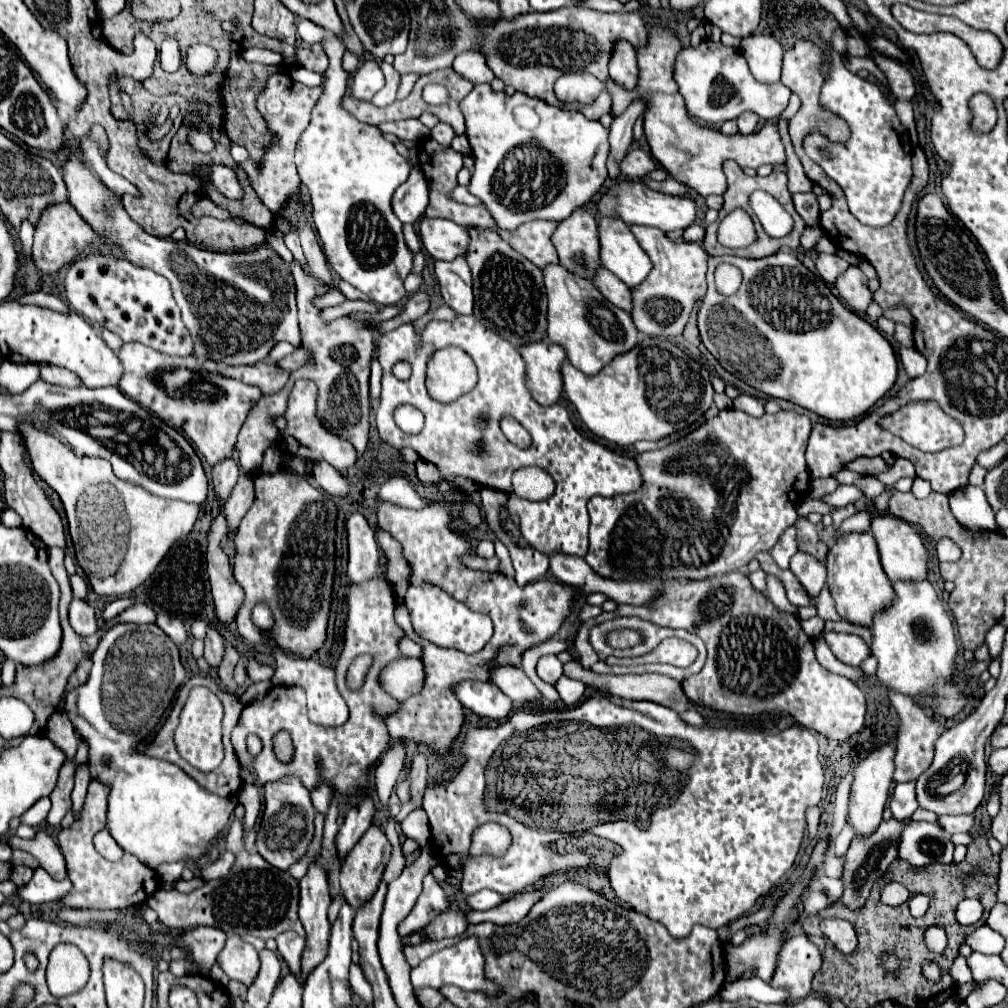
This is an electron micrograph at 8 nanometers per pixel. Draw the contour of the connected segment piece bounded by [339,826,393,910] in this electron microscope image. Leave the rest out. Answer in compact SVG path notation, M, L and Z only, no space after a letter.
M375 826L363 834L363 838L359 840L359 844L355 844L355 848L351 848L351 852L347 854L347 860L341 864L341 874L339 874L341 892L345 896L345 902L351 904L351 908L355 908L355 910L361 908L377 892L381 874L391 858L391 852L393 852L393 848L391 848L387 836Z

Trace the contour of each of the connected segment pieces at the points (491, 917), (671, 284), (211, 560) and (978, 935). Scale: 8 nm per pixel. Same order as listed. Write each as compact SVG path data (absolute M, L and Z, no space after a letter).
M539 886L535 890L529 890L529 892L517 894L513 898L507 898L505 902L501 902L499 906L491 908L491 910L485 910L485 912L475 912L475 910L465 912L465 918L471 924L485 922L485 920L495 922L499 926L513 924L513 922L519 922L531 910L531 906L535 904L535 900L539 900L543 894L545 894L545 886Z
M631 226L631 232L637 236L637 242L653 262L653 270L647 280L633 290L633 322L639 332L649 336L679 336L689 320L693 304L707 290L707 260L709 254L701 244L693 242L671 242L665 232L651 226Z
M219 514L212 522L208 536L207 554L205 554L215 610L223 624L229 624L237 616L237 612L243 604L243 588L239 588L235 584L231 564L220 546L221 540L228 536L227 530L225 516Z
M983 924L965 938L965 944L969 944L971 950L981 952L981 954L1001 954L1005 940L999 932L991 930L987 924Z

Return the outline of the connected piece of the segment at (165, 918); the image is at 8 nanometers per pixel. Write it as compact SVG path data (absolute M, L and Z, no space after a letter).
M237 820L231 822L225 842L227 850L235 854L235 864L231 866L229 874L225 878L211 880L189 894L181 894L177 890L155 892L151 898L147 898L147 904L159 914L159 920L173 930L213 926L227 934L251 934L263 940L277 938L287 930L305 936L305 930L297 916L299 882L289 872L271 868L271 864L259 854L249 854L243 846L243 830Z

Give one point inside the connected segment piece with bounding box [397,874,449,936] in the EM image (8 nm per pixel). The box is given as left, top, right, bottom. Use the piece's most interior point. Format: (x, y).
(432, 901)

